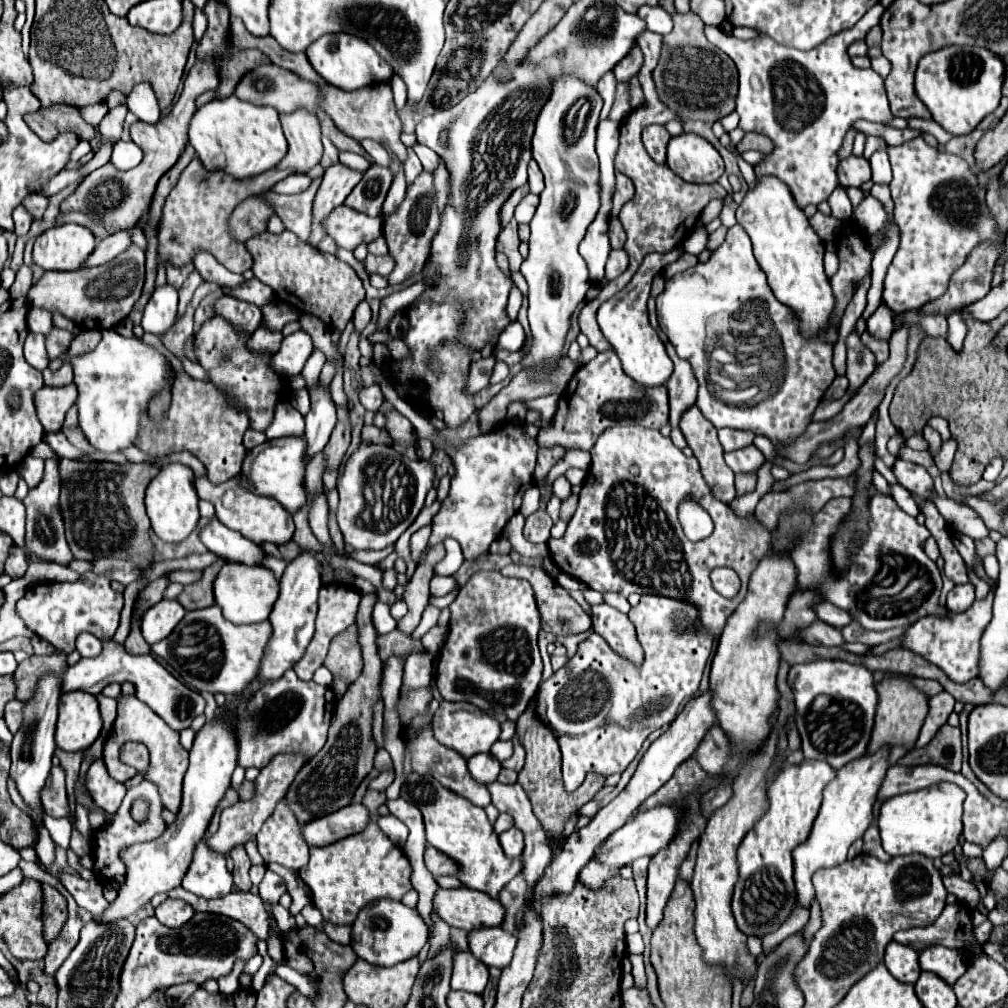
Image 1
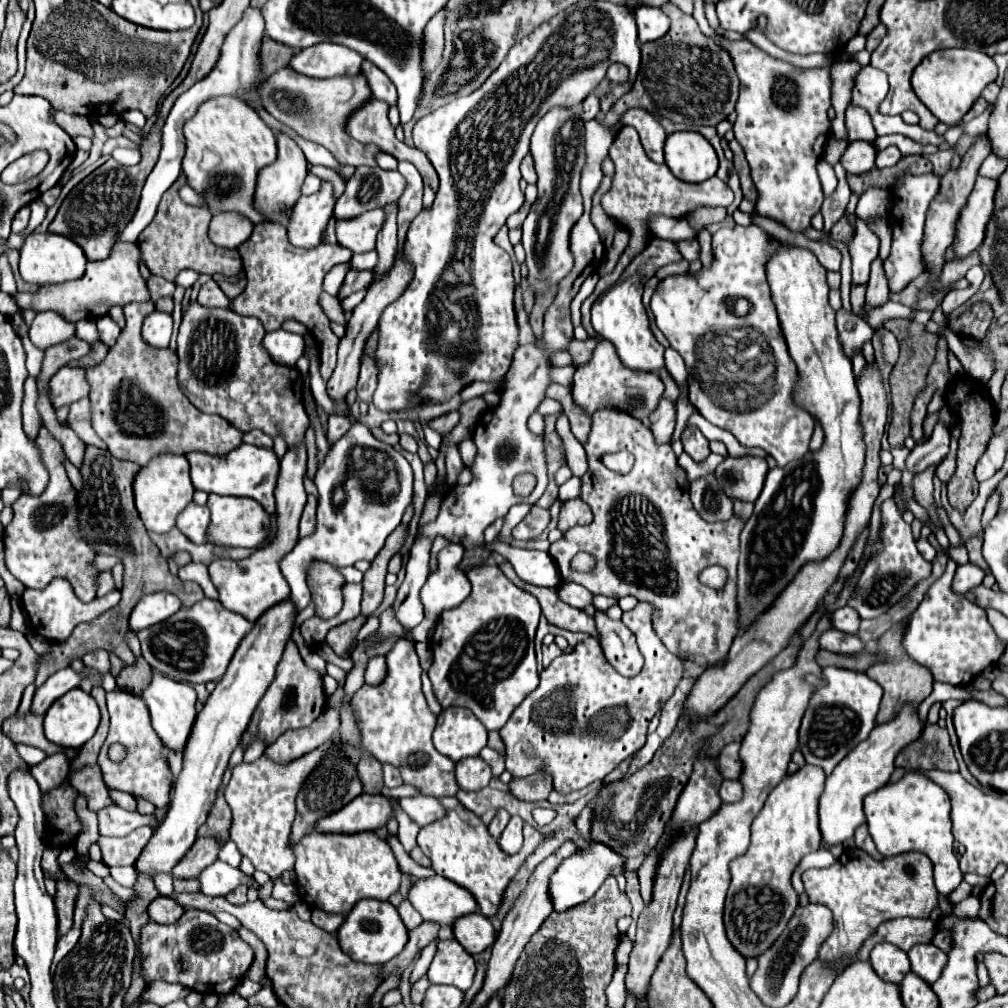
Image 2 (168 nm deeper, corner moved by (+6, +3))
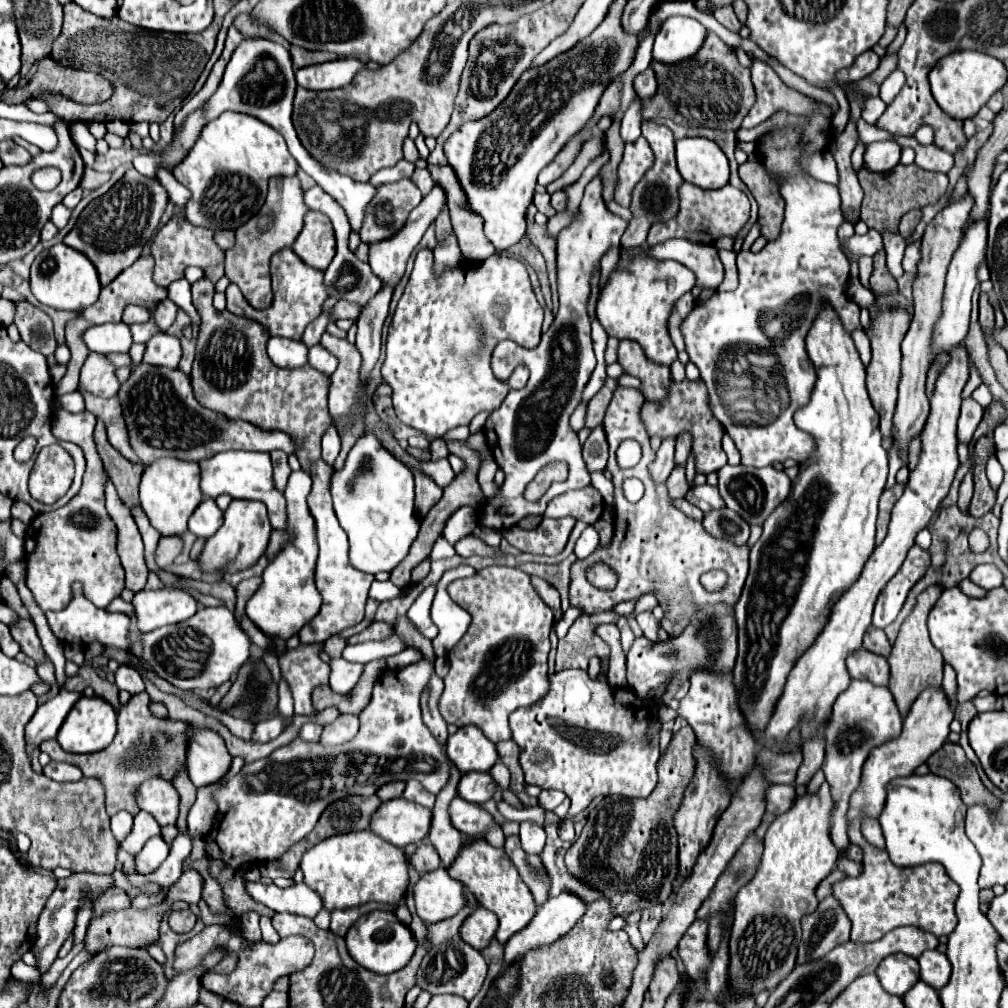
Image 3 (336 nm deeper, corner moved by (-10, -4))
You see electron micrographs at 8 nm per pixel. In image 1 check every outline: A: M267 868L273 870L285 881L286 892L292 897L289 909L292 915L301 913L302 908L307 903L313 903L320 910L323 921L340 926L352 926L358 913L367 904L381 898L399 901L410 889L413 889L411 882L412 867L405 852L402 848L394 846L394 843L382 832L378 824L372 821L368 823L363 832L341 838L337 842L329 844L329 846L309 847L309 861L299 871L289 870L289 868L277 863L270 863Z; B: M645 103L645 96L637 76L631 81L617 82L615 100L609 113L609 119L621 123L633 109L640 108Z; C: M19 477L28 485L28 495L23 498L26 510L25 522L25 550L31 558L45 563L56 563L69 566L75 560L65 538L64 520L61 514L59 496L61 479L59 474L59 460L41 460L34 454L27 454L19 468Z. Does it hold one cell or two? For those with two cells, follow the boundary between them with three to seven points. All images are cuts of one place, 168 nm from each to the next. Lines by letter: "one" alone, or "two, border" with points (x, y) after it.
A: two, border (297, 871), (297, 874), (309, 890), (311, 902)
B: two, border (631, 81), (629, 105), (632, 109)
C: two, border (45, 462), (41, 479), (34, 487), (29, 489)

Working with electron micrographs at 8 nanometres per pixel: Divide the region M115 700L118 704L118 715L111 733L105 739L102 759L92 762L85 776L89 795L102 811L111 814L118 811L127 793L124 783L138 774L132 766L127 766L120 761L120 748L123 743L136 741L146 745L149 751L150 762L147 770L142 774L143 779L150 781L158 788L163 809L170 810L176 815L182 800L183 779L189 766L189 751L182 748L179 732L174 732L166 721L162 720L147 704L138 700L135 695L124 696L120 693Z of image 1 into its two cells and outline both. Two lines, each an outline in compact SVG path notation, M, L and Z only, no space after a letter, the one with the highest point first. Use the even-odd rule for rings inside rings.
M120 693L115 700L118 704L118 715L111 728L111 733L105 739L105 745L103 745L102 759L108 774L112 779L120 783L125 783L137 776L138 773L132 766L127 766L120 761L120 748L123 743L129 741L136 741L146 745L150 762L142 777L158 788L163 809L170 810L176 815L182 800L183 779L189 766L189 751L182 748L181 741L179 741L179 732L174 732L166 724L166 721L162 720L147 704L138 700L135 695L124 696L124 694Z
M103 759L92 762L86 773L86 789L93 802L102 811L115 814L127 793L124 783L112 779L106 770Z

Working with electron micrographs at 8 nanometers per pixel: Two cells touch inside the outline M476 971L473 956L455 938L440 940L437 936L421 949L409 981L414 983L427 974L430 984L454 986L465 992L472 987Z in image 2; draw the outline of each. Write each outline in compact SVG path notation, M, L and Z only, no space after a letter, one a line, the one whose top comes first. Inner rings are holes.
M437 936L435 940L430 941L428 945L425 945L424 948L421 949L421 953L418 954L418 958L415 960L415 965L409 978L411 983L418 981L424 974L427 974L428 968L430 964L432 964L434 954L436 954L437 942L439 941L440 938Z
M453 938L437 942L427 977L430 984L454 986L465 992L472 987L476 971L473 956Z

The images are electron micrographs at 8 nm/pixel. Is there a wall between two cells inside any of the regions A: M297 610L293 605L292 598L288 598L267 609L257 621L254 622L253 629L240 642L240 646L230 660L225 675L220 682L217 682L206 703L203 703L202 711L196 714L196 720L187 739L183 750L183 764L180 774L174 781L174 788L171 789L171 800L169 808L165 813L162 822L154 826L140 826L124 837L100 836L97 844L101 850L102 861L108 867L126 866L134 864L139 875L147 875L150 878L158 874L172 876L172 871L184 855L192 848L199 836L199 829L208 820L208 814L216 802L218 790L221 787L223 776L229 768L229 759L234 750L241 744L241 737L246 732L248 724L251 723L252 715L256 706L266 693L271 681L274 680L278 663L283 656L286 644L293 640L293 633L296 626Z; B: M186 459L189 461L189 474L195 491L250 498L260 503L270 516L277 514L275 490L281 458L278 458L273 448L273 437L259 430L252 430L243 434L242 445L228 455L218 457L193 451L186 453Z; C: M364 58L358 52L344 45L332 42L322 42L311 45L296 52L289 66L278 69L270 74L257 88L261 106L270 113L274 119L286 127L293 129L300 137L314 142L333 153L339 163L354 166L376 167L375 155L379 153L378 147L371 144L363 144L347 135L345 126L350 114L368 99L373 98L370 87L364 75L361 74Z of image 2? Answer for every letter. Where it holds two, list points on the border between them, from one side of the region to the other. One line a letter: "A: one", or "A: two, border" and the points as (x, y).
A: two, border (154, 826), (152, 833), (140, 849), (134, 863)
B: two, border (243, 442), (258, 445), (272, 447)
C: two, border (288, 66), (305, 75), (318, 78), (360, 74)

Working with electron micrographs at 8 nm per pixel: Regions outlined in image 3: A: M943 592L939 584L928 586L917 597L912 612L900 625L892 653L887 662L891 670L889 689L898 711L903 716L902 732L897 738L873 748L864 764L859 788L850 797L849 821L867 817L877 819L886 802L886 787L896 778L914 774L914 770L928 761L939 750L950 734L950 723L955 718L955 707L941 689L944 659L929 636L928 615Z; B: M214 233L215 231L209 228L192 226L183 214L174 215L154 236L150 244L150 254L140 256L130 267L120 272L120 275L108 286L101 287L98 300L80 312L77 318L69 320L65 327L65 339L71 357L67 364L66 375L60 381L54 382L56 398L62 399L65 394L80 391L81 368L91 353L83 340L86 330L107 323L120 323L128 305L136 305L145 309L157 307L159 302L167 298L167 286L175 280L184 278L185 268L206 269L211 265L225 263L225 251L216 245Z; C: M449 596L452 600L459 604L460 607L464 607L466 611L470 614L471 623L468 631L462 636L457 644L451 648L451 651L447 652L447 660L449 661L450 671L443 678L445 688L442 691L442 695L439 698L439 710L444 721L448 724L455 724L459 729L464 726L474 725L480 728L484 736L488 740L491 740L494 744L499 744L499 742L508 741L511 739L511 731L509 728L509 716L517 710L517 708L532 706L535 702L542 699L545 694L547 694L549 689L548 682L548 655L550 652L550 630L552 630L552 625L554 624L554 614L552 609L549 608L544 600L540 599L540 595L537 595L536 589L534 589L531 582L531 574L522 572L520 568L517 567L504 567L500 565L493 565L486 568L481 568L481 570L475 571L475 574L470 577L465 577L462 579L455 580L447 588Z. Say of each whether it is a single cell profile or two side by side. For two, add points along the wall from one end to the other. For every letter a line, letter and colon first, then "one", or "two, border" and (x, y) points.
A: two, border (940, 688), (926, 687), (913, 700), (904, 718)
B: two, border (150, 253), (153, 265), (151, 277), (161, 287), (166, 288)
C: one

